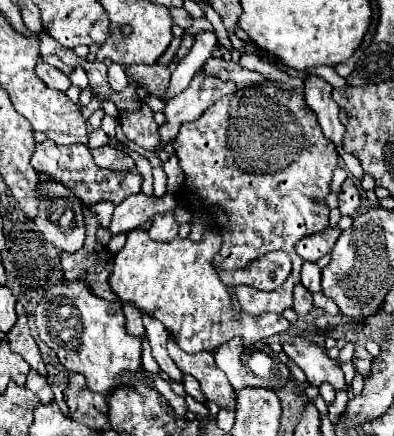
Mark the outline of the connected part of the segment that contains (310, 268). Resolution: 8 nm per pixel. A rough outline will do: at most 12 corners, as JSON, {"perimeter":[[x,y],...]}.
{"perimeter":[[302,264],[302,284],[310,292],[320,292],[320,266]]}

